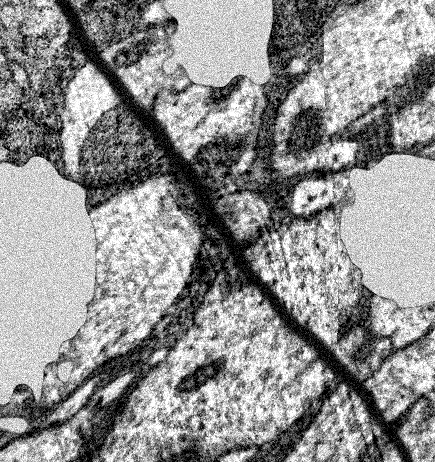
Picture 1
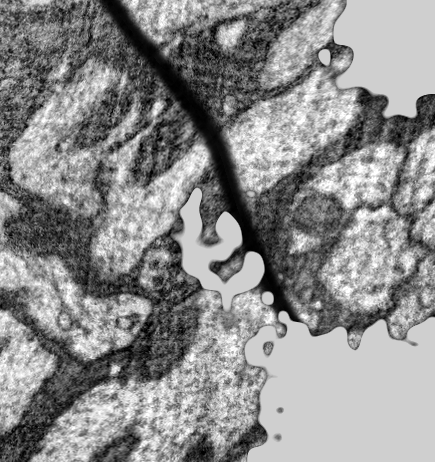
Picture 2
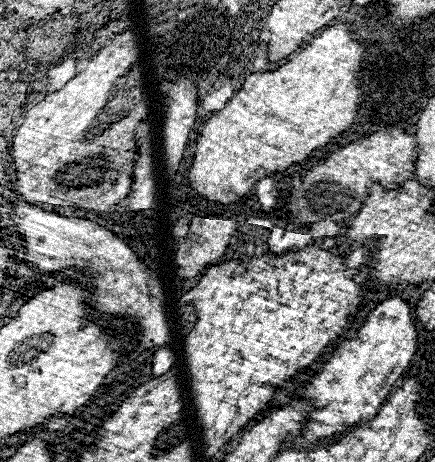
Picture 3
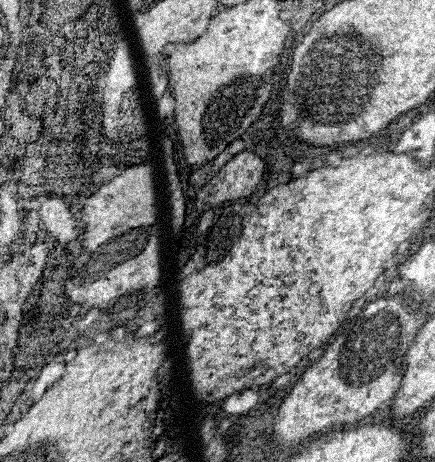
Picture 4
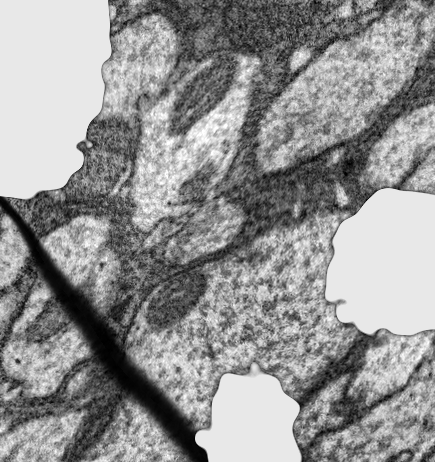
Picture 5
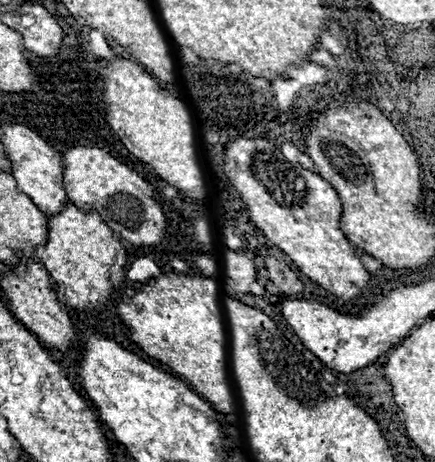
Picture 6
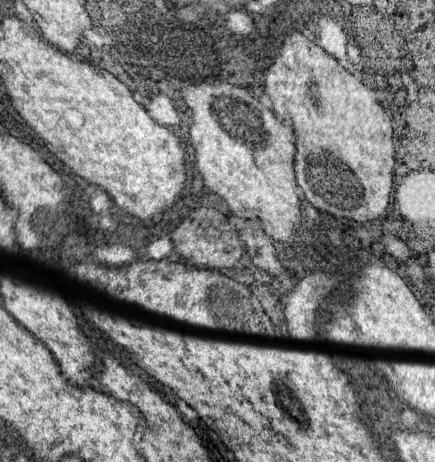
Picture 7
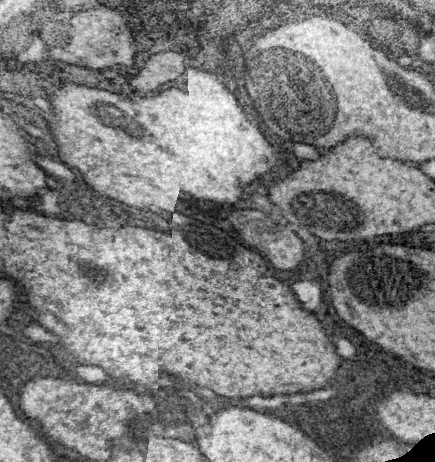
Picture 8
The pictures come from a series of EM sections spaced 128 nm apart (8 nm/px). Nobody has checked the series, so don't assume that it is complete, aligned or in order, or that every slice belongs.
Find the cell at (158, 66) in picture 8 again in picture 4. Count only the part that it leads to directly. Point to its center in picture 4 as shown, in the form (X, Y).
(64, 229)

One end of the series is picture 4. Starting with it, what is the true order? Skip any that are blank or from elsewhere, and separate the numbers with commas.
4, 8, 1, 5, 7, 3, 2, 6

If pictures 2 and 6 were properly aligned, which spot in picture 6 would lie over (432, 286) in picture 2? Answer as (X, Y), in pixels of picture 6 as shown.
(2, 266)

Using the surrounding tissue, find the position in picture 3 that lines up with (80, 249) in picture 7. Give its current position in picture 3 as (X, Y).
(299, 214)

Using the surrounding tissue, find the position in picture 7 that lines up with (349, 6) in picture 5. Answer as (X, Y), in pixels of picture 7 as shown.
(64, 15)

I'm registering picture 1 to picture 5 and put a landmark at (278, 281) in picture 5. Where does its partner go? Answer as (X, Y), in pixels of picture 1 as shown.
(293, 278)

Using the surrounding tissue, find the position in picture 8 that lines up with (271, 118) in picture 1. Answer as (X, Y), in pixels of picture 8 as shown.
(367, 234)

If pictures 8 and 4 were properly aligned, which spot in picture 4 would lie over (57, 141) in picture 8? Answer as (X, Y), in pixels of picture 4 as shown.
(94, 345)

